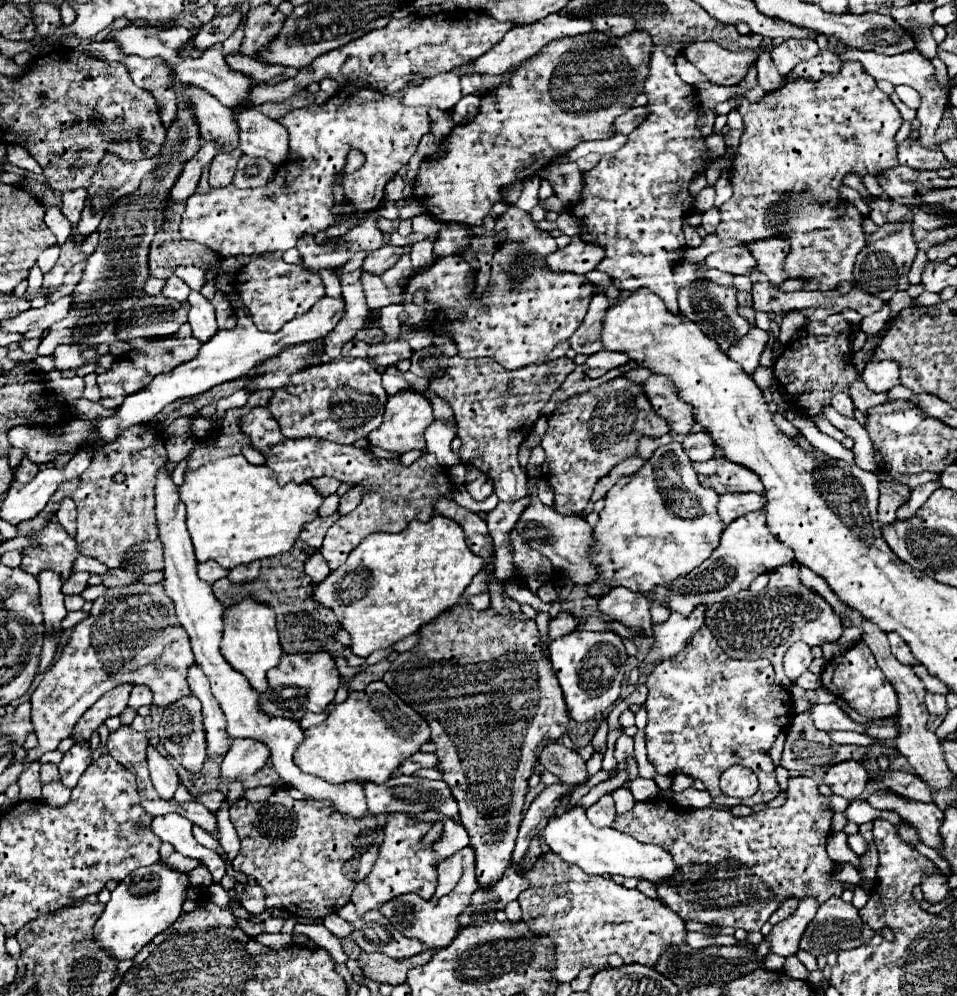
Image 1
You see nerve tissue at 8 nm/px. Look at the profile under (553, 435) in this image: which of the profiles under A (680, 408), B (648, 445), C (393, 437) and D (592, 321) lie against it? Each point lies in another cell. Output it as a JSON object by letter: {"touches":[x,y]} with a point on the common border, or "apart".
{"A":{"touches":[654,408]},"B":{"touches":[650,438]},"C":"apart","D":"apart"}

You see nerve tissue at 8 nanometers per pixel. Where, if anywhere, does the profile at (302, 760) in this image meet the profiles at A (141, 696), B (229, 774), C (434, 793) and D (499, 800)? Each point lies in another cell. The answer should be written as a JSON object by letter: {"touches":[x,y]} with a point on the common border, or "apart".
{"A":"apart","B":"apart","C":{"touches":[380,783]},"D":{"touches":[410,707]}}

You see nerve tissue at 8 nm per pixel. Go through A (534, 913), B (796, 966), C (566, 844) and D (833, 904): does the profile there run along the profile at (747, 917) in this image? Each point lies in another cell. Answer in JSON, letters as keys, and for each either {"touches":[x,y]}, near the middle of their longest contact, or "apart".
{"A":{"touches":[671,909]},"B":"apart","C":{"touches":[657,845]},"D":{"touches":[829,898]}}

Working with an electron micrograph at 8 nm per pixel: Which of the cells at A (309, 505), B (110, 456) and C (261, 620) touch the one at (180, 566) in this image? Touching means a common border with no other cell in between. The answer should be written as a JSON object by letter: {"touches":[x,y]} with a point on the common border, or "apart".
{"A":{"touches":[186,525]},"B":{"touches":[154,500]},"C":{"touches":[227,661]}}

